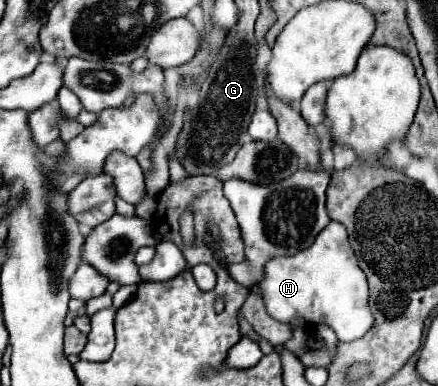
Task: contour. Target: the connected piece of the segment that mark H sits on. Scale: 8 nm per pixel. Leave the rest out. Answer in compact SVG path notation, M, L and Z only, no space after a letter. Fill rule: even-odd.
M330 222L310 248L288 258L280 256L270 260L260 288L264 292L266 310L272 318L280 322L304 318L310 324L328 324L340 342L358 340L374 324L368 306L368 282L352 252L346 228L340 222Z

